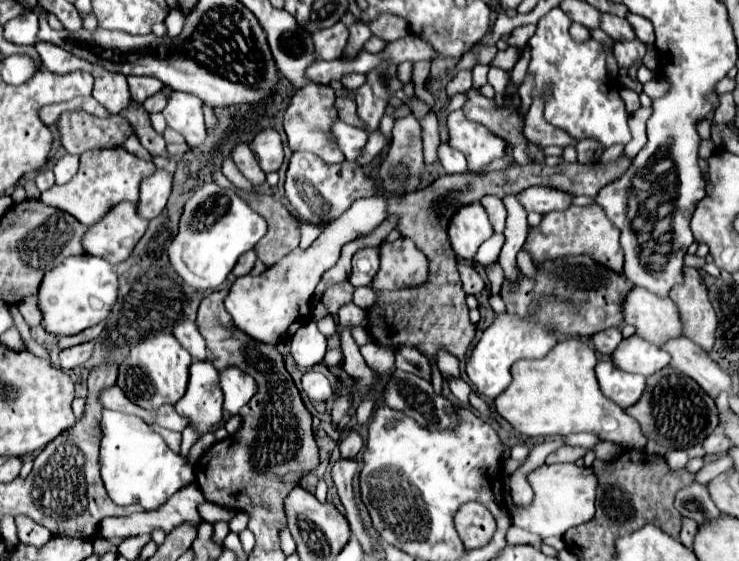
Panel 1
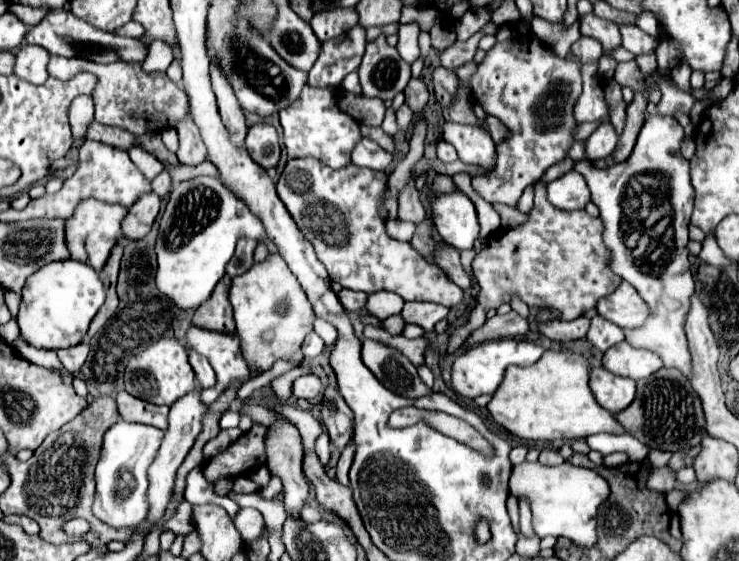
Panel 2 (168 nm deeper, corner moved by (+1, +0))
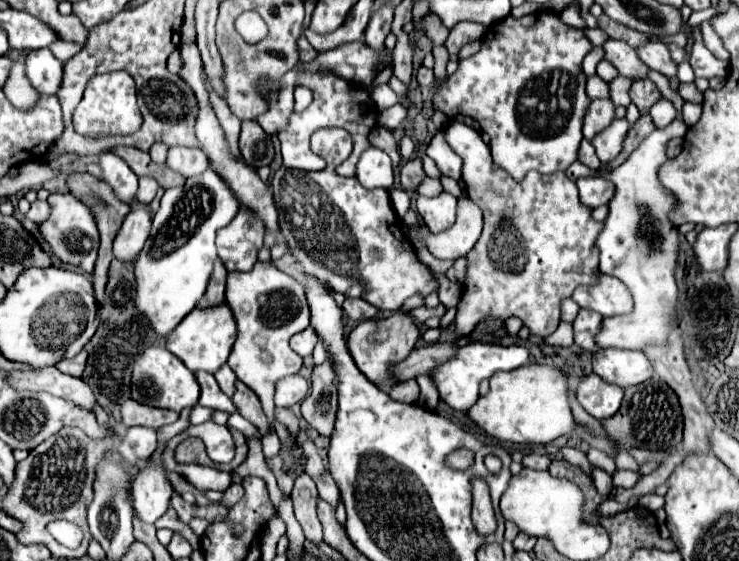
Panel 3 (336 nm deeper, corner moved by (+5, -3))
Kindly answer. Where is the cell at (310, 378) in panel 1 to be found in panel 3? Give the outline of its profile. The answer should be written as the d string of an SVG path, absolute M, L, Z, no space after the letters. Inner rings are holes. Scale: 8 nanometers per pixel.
M287 376L277 384L277 392L275 392L275 406L283 406L283 408L291 408L293 404L303 402L303 398L307 398L307 390L309 390L309 382L299 376Z

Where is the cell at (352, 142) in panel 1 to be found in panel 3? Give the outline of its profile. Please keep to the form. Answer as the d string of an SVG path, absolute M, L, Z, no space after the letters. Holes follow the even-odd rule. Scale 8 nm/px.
M369 146L357 162L355 176L365 188L389 188L393 184L391 158L383 150Z

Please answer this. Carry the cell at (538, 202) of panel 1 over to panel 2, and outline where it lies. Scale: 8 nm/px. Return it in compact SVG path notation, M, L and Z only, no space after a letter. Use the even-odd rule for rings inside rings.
M569 171L561 179L551 181L547 189L549 201L559 209L585 209L585 205L591 201L587 181L577 171Z

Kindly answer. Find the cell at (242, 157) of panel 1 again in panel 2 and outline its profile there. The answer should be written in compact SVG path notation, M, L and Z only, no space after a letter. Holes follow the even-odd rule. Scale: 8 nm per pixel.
M211 61L211 83L213 83L213 91L217 97L217 107L219 107L219 115L225 123L225 127L231 133L231 141L239 147L243 147L243 137L247 135L247 125L245 125L245 115L243 109L231 89L231 83L227 81L227 77L223 75L221 67L217 65L217 61Z

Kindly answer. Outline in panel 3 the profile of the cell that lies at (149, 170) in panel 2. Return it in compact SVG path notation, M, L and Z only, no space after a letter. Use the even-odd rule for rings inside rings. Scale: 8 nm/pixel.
M141 176L141 178L139 178L137 200L143 202L143 204L149 204L149 202L155 198L157 188L159 188L159 184L155 182L155 178L151 178L151 176Z

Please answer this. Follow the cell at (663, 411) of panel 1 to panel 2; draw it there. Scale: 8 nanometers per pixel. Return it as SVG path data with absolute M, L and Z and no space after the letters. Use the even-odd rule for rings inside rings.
M663 367L651 377L637 381L633 403L625 411L619 411L615 419L643 445L671 453L699 445L699 437L703 435L703 407L699 397L695 395L691 381L673 367Z

